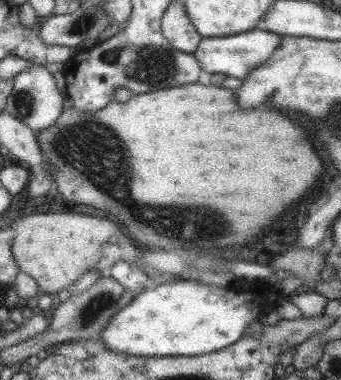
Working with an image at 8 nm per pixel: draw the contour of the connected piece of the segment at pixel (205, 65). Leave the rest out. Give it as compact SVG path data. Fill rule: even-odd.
M252 29L238 34L221 37L201 37L196 48L191 52L201 70L210 74L223 74L238 79L246 78L246 74L260 66L260 62L268 60L272 50L280 44L280 35L265 29Z

